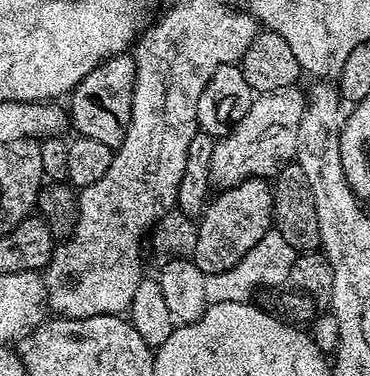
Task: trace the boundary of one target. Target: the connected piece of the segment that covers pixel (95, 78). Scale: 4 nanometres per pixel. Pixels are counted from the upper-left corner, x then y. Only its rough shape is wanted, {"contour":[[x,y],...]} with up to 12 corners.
{"contour":[[106,58],[70,94],[70,125],[113,151],[126,139],[136,60]]}

